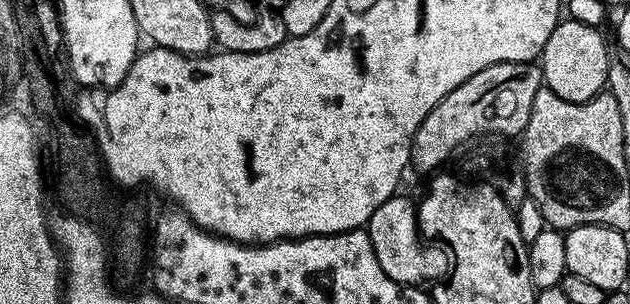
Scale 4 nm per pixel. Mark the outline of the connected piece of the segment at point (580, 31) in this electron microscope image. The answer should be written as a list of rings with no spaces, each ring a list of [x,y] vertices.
[[[565,17],[554,29],[553,35],[547,37],[547,45],[543,52],[543,83],[549,90],[555,92],[560,99],[584,101],[593,98],[594,94],[602,90],[607,81],[607,69],[611,62],[609,47],[605,44],[602,32],[591,25],[579,25],[579,21]]]

